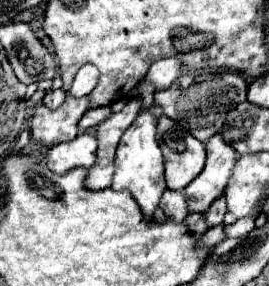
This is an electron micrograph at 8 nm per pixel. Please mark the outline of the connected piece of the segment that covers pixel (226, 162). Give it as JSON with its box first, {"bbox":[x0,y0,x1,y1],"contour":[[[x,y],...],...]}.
{"bbox":[185,133,237,213],"contour":[[[219,133],[205,141],[207,161],[203,171],[195,177],[195,181],[185,189],[189,211],[203,213],[209,205],[225,193],[225,187],[231,179],[237,153],[231,145],[227,145]]]}

